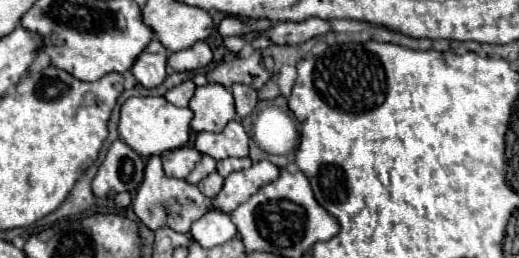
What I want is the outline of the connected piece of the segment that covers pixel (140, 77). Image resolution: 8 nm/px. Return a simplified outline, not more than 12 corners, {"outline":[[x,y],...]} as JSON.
{"outline":[[157,39],[131,69],[139,85],[159,87],[167,79],[169,51]]}

